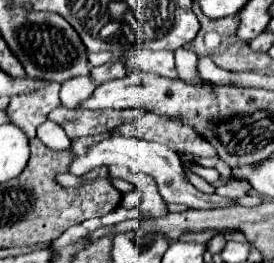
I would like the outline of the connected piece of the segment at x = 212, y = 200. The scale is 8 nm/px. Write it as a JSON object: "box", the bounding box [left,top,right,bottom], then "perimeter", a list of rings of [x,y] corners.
{"box":[70,136,236,208],"perimeter":[[[124,136],[104,138],[86,156],[82,156],[82,158],[76,156],[72,160],[72,164],[70,164],[70,172],[76,174],[76,176],[84,176],[84,174],[88,174],[94,168],[114,166],[114,164],[128,166],[134,173],[143,172],[144,174],[150,174],[158,182],[160,196],[164,198],[166,204],[176,202],[176,204],[184,204],[188,208],[224,208],[224,206],[236,206],[236,200],[228,200],[228,198],[222,198],[218,194],[204,194],[196,186],[192,186],[188,182],[188,178],[184,176],[180,156],[176,152],[172,152],[168,146],[158,144],[158,142],[140,140],[140,138],[124,138]]]}

